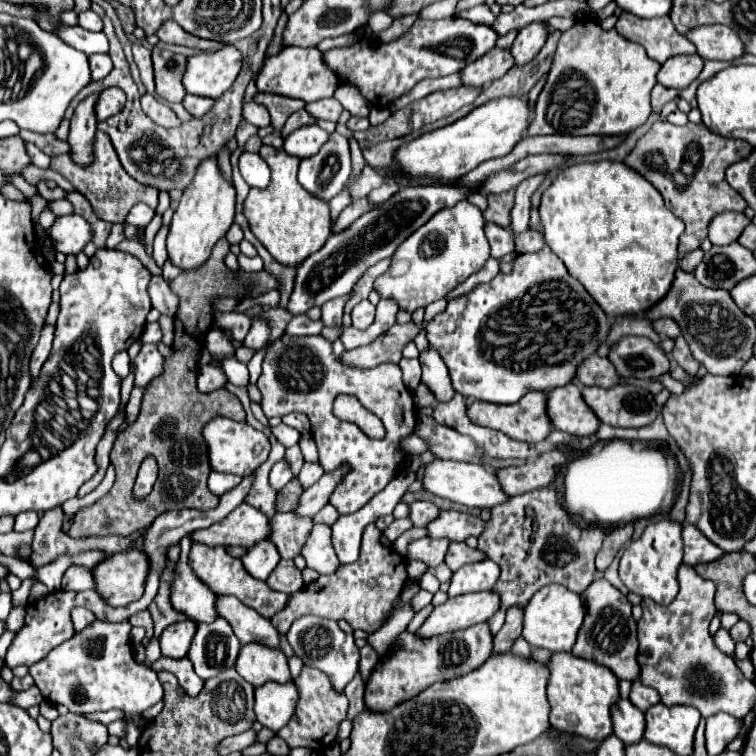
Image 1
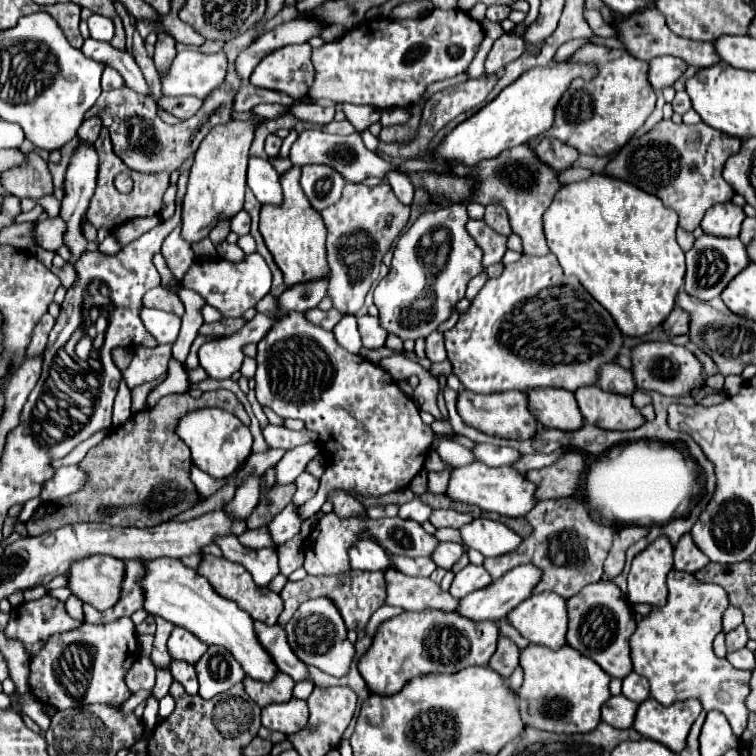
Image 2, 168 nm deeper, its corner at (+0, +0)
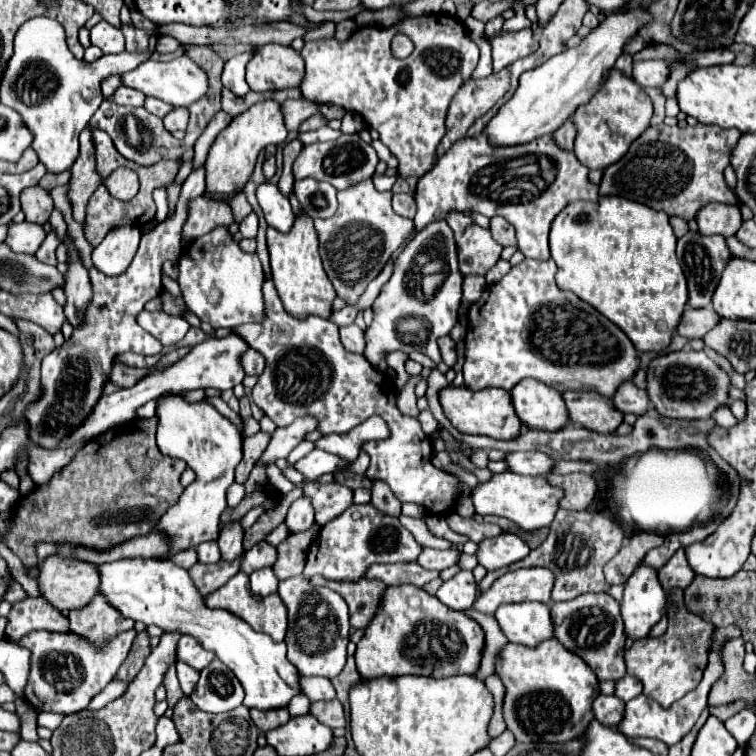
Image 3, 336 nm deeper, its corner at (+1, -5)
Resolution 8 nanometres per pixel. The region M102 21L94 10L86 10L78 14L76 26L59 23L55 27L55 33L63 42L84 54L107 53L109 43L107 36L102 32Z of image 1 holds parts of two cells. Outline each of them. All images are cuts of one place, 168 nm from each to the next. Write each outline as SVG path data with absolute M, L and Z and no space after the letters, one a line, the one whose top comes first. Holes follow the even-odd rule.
M92 9L80 12L77 16L77 25L85 28L89 32L100 32L103 27L103 20Z
M59 23L55 27L55 33L63 42L84 52L84 54L107 53L109 52L109 43L104 32L89 32L80 25L67 26Z

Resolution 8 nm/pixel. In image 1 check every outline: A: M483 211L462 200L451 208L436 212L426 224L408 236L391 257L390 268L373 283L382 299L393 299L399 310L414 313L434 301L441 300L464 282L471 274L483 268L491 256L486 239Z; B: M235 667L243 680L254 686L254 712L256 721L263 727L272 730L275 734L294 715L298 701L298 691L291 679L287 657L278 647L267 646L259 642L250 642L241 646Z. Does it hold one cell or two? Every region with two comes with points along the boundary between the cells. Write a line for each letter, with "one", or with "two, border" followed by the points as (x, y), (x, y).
A: one
B: two, border (291, 680), (284, 682), (269, 681), (255, 687)

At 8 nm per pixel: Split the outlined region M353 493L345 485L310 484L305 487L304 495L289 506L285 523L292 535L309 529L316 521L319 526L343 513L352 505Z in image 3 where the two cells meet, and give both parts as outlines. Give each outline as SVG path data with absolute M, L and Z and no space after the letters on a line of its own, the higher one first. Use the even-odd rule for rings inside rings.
M310 484L305 487L304 494L309 497L314 509L314 521L319 526L343 513L352 505L353 493L345 485Z
M304 494L293 501L285 516L285 523L287 523L292 535L299 531L306 531L311 527L314 523L314 509L309 497Z

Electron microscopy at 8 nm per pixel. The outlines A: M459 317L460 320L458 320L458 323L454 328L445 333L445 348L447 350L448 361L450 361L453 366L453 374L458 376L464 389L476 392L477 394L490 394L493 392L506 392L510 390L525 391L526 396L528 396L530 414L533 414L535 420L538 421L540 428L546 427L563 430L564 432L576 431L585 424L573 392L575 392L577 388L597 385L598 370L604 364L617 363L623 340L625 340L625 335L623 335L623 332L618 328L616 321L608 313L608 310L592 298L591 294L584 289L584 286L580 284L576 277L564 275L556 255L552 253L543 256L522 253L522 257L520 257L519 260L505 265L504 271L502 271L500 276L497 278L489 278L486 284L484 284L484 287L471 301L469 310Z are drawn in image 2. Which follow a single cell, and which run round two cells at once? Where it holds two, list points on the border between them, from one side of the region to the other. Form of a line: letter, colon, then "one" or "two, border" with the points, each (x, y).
A: two, border (525, 391), (529, 387), (550, 386), (572, 392)

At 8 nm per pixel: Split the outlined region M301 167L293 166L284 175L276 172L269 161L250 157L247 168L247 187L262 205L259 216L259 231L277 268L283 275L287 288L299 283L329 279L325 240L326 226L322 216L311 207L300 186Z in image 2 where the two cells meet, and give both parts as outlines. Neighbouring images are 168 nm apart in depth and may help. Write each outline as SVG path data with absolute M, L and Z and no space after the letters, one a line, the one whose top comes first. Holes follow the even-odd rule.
M250 157L247 168L247 187L252 190L255 199L261 205L281 206L283 191L281 175L269 161Z
M293 166L281 175L283 203L281 206L262 205L259 216L259 231L268 251L272 254L277 268L283 275L287 288L299 283L329 279L330 269L327 261L325 240L326 226L322 216L311 207L300 186L301 167Z

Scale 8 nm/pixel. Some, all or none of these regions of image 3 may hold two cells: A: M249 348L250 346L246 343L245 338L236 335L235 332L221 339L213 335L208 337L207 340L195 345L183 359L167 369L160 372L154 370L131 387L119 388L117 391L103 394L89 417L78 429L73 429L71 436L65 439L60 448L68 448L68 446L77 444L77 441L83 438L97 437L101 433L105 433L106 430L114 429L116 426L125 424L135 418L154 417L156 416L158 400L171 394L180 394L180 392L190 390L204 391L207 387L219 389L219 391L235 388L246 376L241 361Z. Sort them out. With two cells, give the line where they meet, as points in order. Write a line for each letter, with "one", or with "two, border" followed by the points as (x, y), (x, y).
A: two, border (172, 393), (167, 390), (153, 399), (147, 400), (136, 411), (137, 417)

